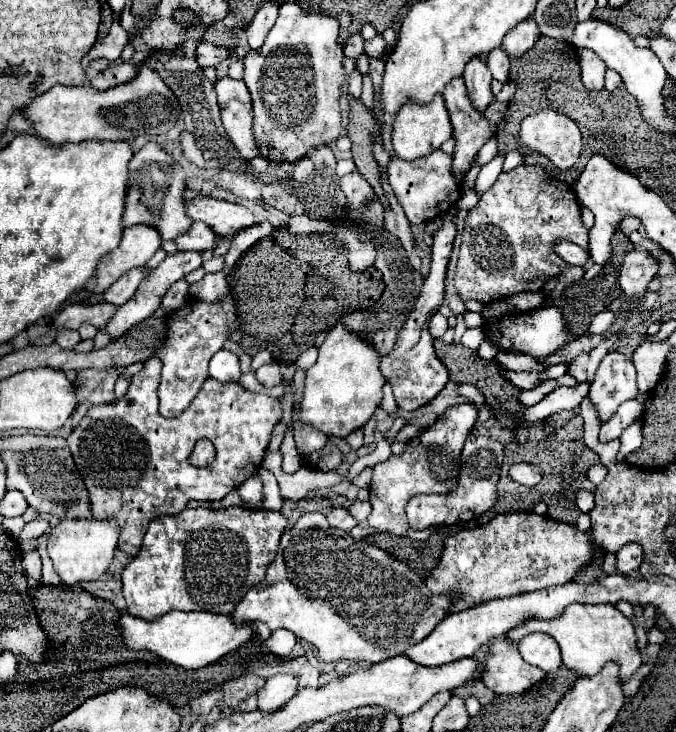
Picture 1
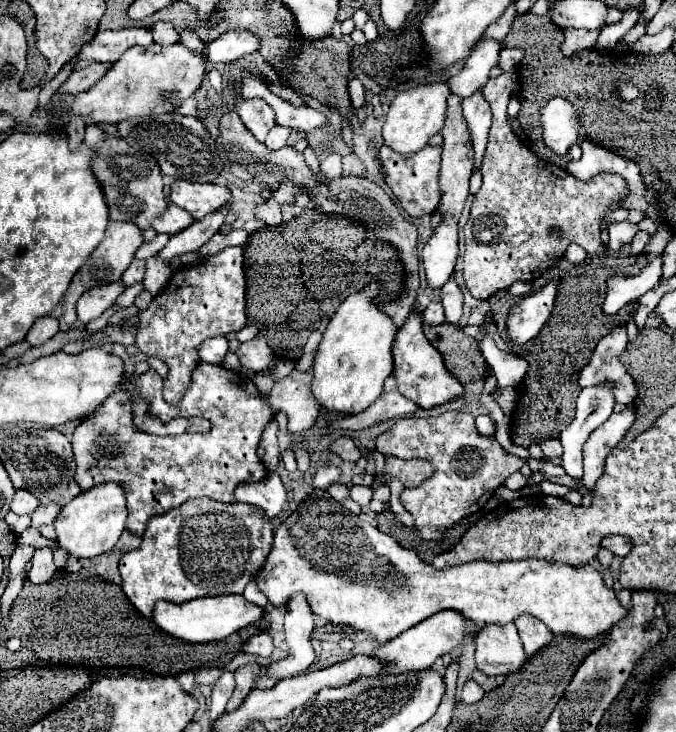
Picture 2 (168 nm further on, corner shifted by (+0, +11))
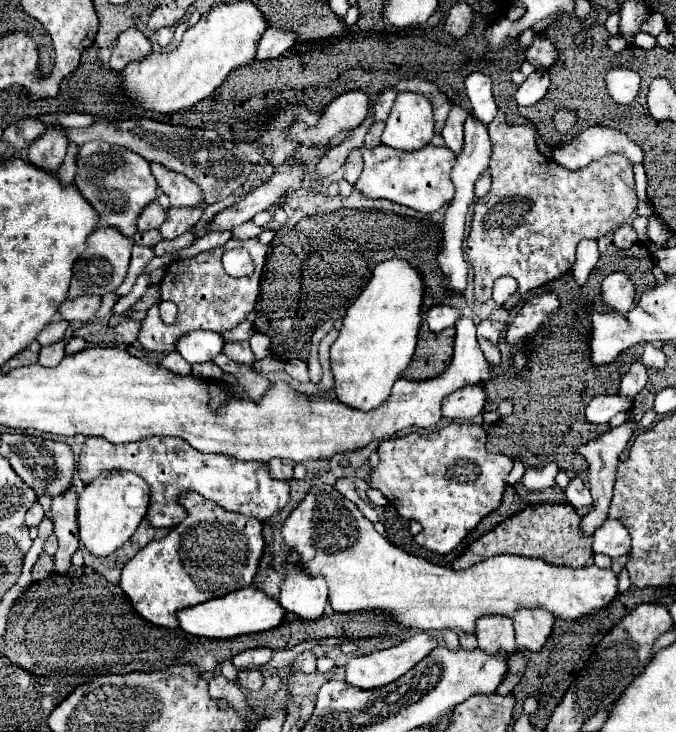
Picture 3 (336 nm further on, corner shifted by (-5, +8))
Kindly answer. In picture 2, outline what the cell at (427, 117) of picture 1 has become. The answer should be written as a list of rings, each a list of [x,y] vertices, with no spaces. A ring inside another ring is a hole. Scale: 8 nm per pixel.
[[[427,83],[427,85],[417,85],[413,89],[399,91],[393,97],[389,111],[385,115],[383,133],[381,133],[385,145],[403,155],[417,153],[419,149],[423,149],[427,145],[429,137],[433,137],[435,133],[439,133],[443,129],[449,93],[451,93],[451,89],[447,87],[447,83]]]

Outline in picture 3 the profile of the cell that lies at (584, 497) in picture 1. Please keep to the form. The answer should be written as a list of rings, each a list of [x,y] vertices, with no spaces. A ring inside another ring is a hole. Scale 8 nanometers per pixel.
[[[554,462],[538,466],[538,468],[526,468],[526,472],[518,480],[518,484],[522,484],[526,490],[532,490],[532,492],[546,490],[556,484],[556,474],[558,474],[558,468]]]

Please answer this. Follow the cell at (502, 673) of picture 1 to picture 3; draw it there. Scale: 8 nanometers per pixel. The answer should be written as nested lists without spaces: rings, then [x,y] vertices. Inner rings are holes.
[[[484,616],[476,622],[476,638],[478,648],[490,656],[500,652],[512,654],[516,652],[516,638],[512,618],[506,616]]]

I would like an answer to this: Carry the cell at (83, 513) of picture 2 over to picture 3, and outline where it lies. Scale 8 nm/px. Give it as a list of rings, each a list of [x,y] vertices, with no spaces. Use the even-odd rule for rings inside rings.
[[[106,472],[88,484],[78,496],[78,538],[84,548],[100,558],[118,550],[138,528],[148,508],[150,488],[132,472]]]

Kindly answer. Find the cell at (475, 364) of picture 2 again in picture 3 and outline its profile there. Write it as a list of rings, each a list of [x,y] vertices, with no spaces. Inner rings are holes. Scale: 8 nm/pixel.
[[[422,324],[412,364],[404,370],[402,376],[408,380],[432,380],[450,366],[452,352],[454,352],[454,328],[432,332],[426,324]]]

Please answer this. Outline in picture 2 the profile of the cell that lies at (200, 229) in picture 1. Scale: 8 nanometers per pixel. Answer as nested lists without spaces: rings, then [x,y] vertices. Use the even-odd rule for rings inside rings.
[[[169,203],[167,209],[155,219],[155,223],[151,225],[157,233],[169,233],[169,235],[175,235],[179,231],[183,231],[185,227],[189,227],[195,219],[185,213],[185,209],[179,209],[177,205]]]

